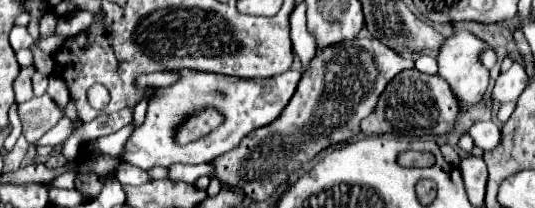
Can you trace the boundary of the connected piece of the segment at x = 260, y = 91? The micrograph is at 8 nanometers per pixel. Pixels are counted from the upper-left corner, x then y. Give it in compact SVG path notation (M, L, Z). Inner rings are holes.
M289 69L289 71L281 73L281 75L275 75L271 79L259 79L259 81L239 79L239 77L225 77L225 75L215 75L215 73L197 73L197 71L181 71L181 75L183 75L183 79L179 83L175 83L171 87L159 87L157 89L157 93L155 93L157 97L147 107L145 123L131 133L131 139L127 139L127 147L123 149L123 161L125 163L141 167L141 169L149 169L149 167L155 167L155 165L169 167L171 163L207 163L207 161L213 161L215 157L235 149L239 145L239 141L245 135L249 135L251 131L273 123L283 113L283 107L287 107L287 103L291 101L291 95L297 91L297 83L301 79L301 73L293 71L293 69ZM209 105L217 107L223 113L225 123L217 131L211 131L207 137L203 137L203 139L199 139L195 143L177 145L175 143L175 127L183 119L187 119L195 109L209 107Z

